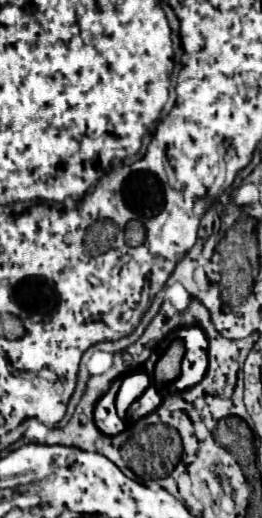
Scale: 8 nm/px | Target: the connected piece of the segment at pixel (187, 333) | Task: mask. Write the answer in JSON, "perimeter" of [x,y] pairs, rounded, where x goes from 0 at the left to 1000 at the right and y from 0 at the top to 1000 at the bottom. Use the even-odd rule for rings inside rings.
{"perimeter":[[[725,627],[725,631],[687,631],[672,635],[672,647],[702,654],[710,662],[710,681],[695,693],[695,716],[687,728],[660,739],[649,759],[695,759],[718,751],[718,743],[748,743],[786,720],[794,708],[794,651],[771,631]]]}

